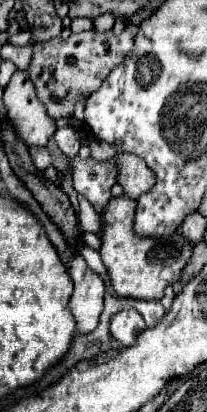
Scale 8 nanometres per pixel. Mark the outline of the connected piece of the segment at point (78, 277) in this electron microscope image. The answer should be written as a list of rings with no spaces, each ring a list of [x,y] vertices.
[[[79,254],[69,258],[69,274],[75,286],[69,306],[77,322],[77,332],[93,332],[99,324],[99,314],[103,310],[105,282],[87,266],[83,256]]]

